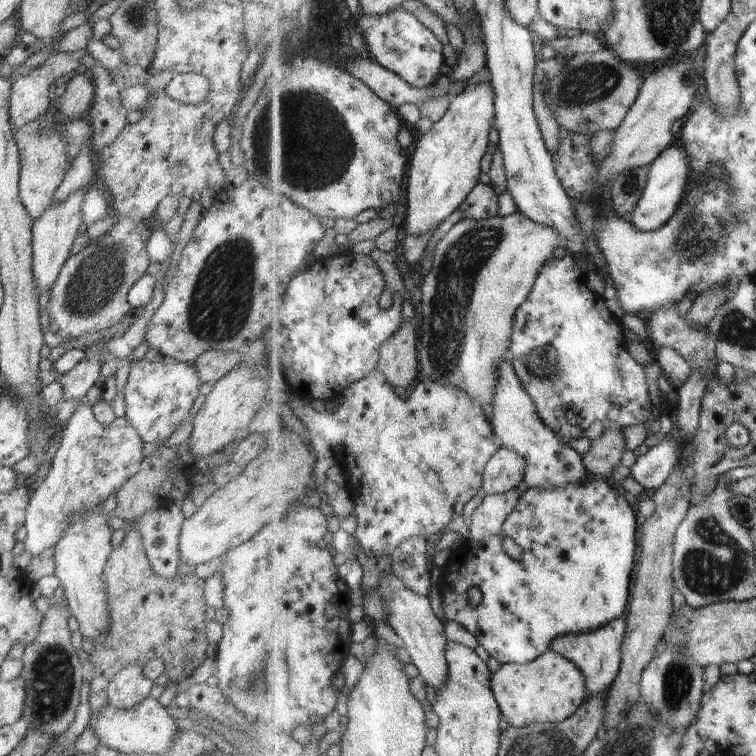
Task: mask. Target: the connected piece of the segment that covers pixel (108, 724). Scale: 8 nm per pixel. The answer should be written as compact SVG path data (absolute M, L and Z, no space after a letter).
M150 696L142 700L140 705L130 709L116 709L108 703L102 710L92 711L88 725L94 730L102 745L126 755L145 753L164 755L175 746L180 732L176 720L172 718L167 708Z

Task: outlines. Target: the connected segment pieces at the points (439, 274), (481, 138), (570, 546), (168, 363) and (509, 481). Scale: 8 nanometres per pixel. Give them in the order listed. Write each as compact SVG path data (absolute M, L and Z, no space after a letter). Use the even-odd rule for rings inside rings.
M522 212L482 221L464 218L455 224L436 245L434 266L421 284L424 324L419 356L423 377L458 385L478 399L491 415L499 382L499 365L510 357L517 312L535 290L548 260L554 257L558 248L568 244L569 239L558 229L535 222Z
M491 82L472 85L457 96L450 110L442 120L434 122L430 132L423 134L410 163L408 214L404 234L424 237L438 230L456 210L461 209L466 200L480 184L483 172L483 159L492 149L490 134L496 127L497 109L495 106L495 89Z
M592 475L582 485L553 490L528 489L521 496L519 507L508 518L501 536L493 535L478 544L466 541L453 548L441 576L441 583L446 583L445 617L470 631L479 645L503 666L507 663L531 664L562 636L592 633L616 619L626 618L638 544L636 504L628 500L618 488ZM504 538L511 538L523 548L520 560L506 552ZM472 588L482 592L482 602L478 606L470 602Z
M169 357L156 362L146 359L130 361L130 375L123 395L126 401L125 420L144 443L164 441L190 416L190 410L200 395L201 383L194 363L182 363Z
M502 445L501 450L488 464L484 491L487 495L502 495L514 491L527 476L527 461Z

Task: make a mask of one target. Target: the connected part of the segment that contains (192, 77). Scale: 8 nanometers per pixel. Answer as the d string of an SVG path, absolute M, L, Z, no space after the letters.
M183 72L167 79L163 92L171 100L197 106L206 100L210 92L210 83L204 75Z

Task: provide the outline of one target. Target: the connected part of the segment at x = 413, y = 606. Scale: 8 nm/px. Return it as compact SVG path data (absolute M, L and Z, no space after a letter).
M393 570L379 580L377 589L383 602L389 607L388 621L390 626L404 640L405 649L409 651L413 664L419 669L420 676L436 690L447 685L450 678L447 649L451 643L444 633L444 622L436 616L428 596L421 596L407 586L407 582Z

